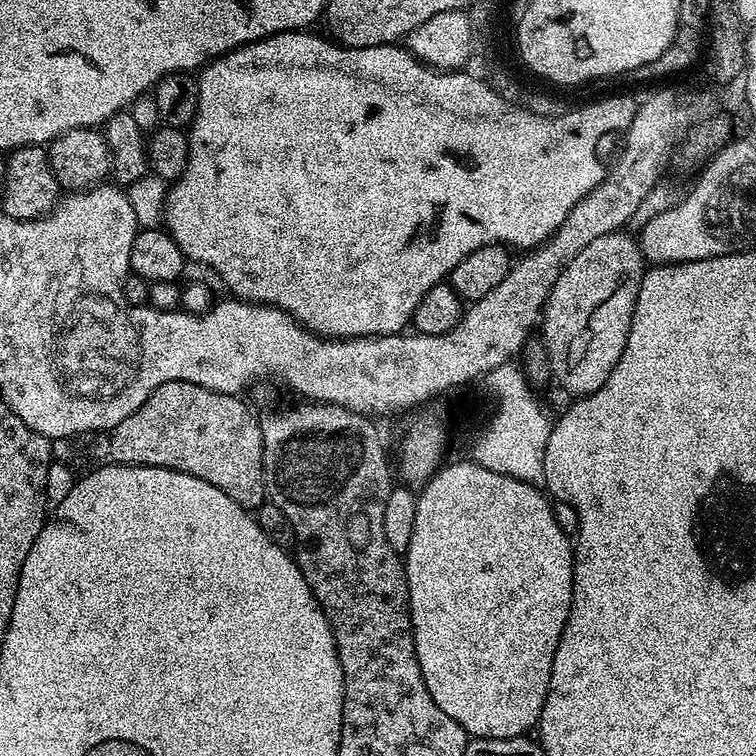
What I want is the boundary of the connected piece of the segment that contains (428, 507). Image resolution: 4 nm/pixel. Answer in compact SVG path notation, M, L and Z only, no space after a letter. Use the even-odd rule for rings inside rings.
M468 458L458 464L450 462L438 468L427 484L419 489L414 514L414 534L410 534L410 546L406 553L408 608L412 612L412 637L416 657L420 663L422 678L426 682L426 690L430 690L430 698L434 698L434 702L438 702L438 710L442 710L442 714L450 714L450 718L454 718L454 722L458 722L458 726L462 726L469 737L509 740L531 733L528 731L531 728L533 731L540 723L542 706L550 690L554 654L568 621L574 586L574 544L569 533L558 526L552 505L553 501L537 485L510 478L506 474L494 474L494 470L486 470L481 464Z

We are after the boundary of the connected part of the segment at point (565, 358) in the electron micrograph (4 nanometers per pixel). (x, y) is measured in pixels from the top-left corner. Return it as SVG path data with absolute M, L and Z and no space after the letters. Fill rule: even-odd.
M619 231L596 238L589 246L578 250L578 254L566 265L562 274L558 274L558 282L554 282L544 304L542 343L548 355L552 380L560 383L569 392L569 397L579 398L598 391L613 372L622 350L625 349L633 308L645 271L646 262L639 243L629 233Z

